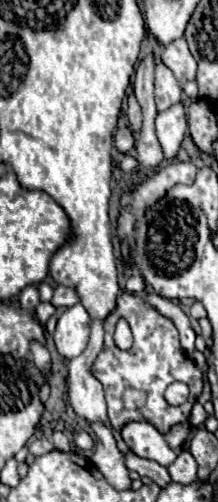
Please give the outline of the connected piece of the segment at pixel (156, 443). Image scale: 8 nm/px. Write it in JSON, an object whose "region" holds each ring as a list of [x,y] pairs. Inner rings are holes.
{"region":[[[128,423],[122,429],[122,439],[138,457],[152,459],[164,467],[168,467],[176,459],[176,453],[170,449],[164,435],[148,423]]]}

